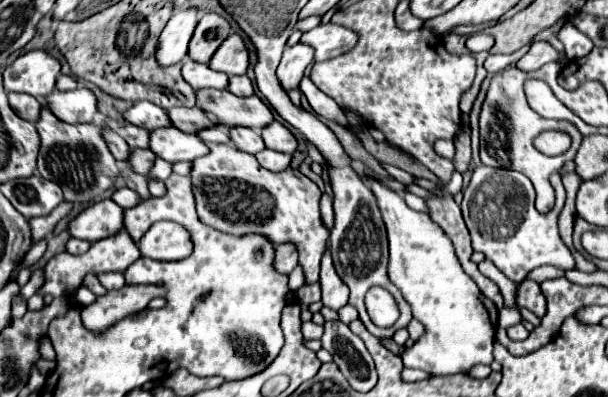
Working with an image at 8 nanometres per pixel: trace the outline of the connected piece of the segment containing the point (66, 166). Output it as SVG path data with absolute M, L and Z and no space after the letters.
M42 107L40 121L36 123L38 135L40 135L40 153L38 153L38 171L44 179L56 181L66 199L72 203L84 203L92 201L94 197L102 195L112 187L112 179L118 175L116 159L108 151L102 129L106 125L102 123L90 123L90 125L68 125L60 123L46 107Z

